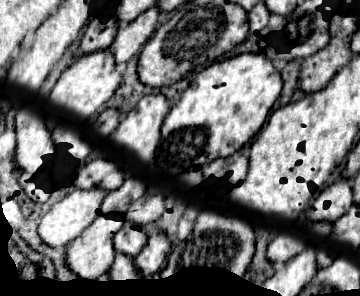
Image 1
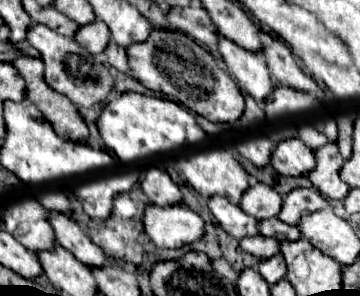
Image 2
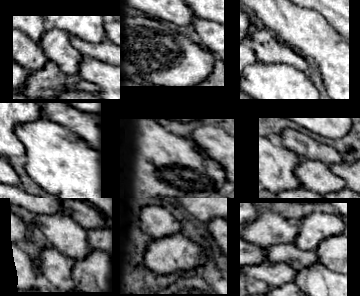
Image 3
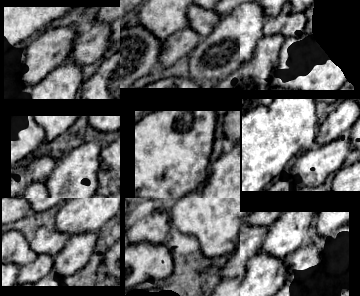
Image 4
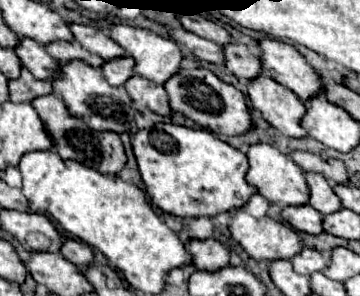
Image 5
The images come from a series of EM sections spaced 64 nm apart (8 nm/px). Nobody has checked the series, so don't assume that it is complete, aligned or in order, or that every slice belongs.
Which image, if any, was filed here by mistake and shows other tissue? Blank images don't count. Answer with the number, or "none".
none

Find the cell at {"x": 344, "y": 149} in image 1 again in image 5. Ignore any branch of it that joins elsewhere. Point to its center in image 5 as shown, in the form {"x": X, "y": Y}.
{"x": 102, "y": 210}

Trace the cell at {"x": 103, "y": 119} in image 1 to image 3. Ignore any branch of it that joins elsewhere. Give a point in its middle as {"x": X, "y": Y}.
{"x": 307, "y": 147}

